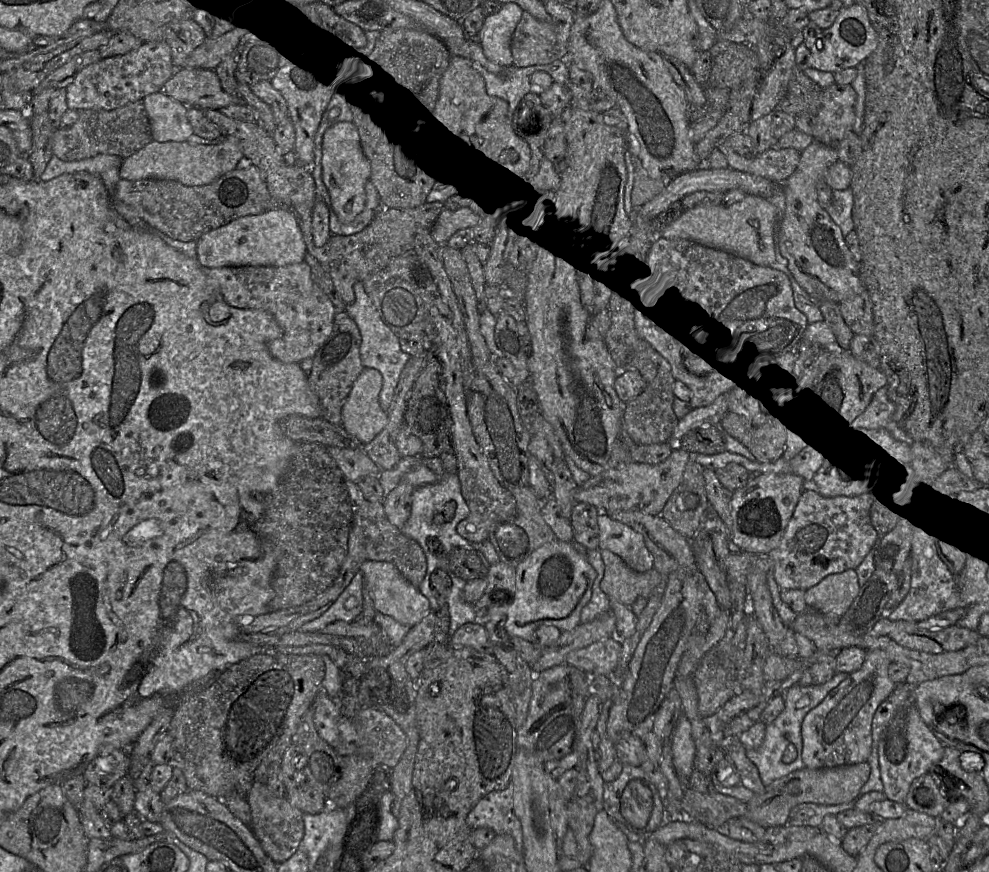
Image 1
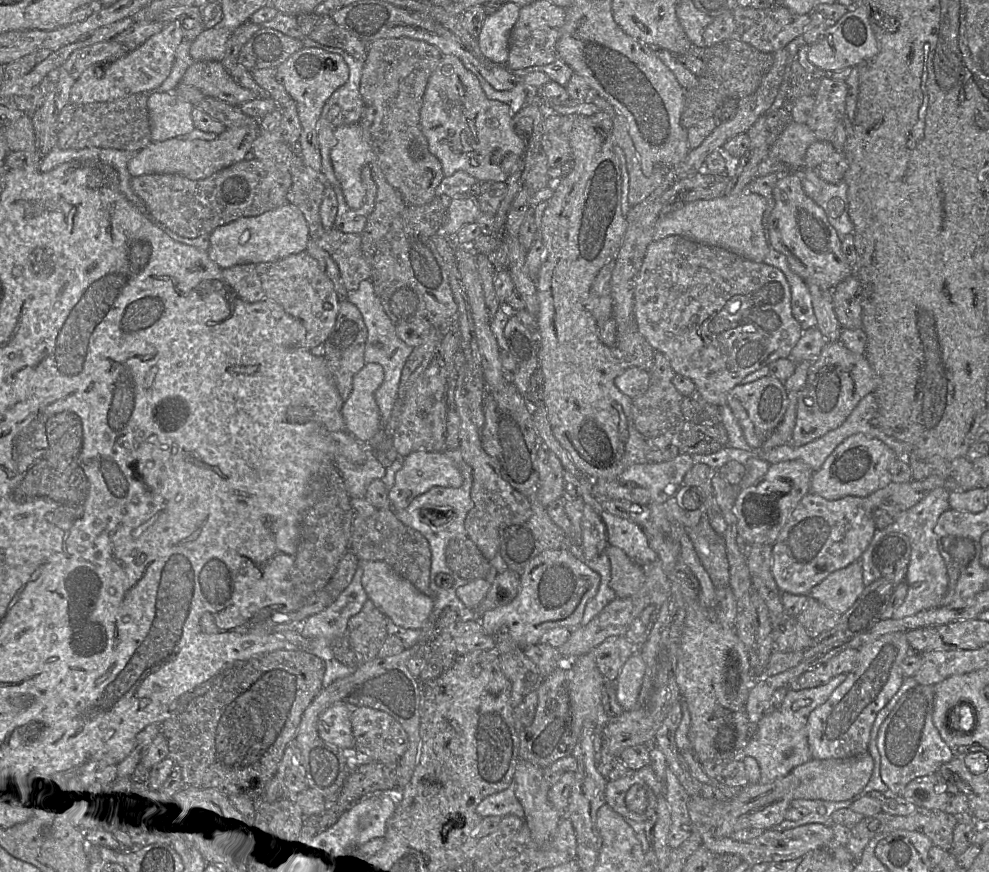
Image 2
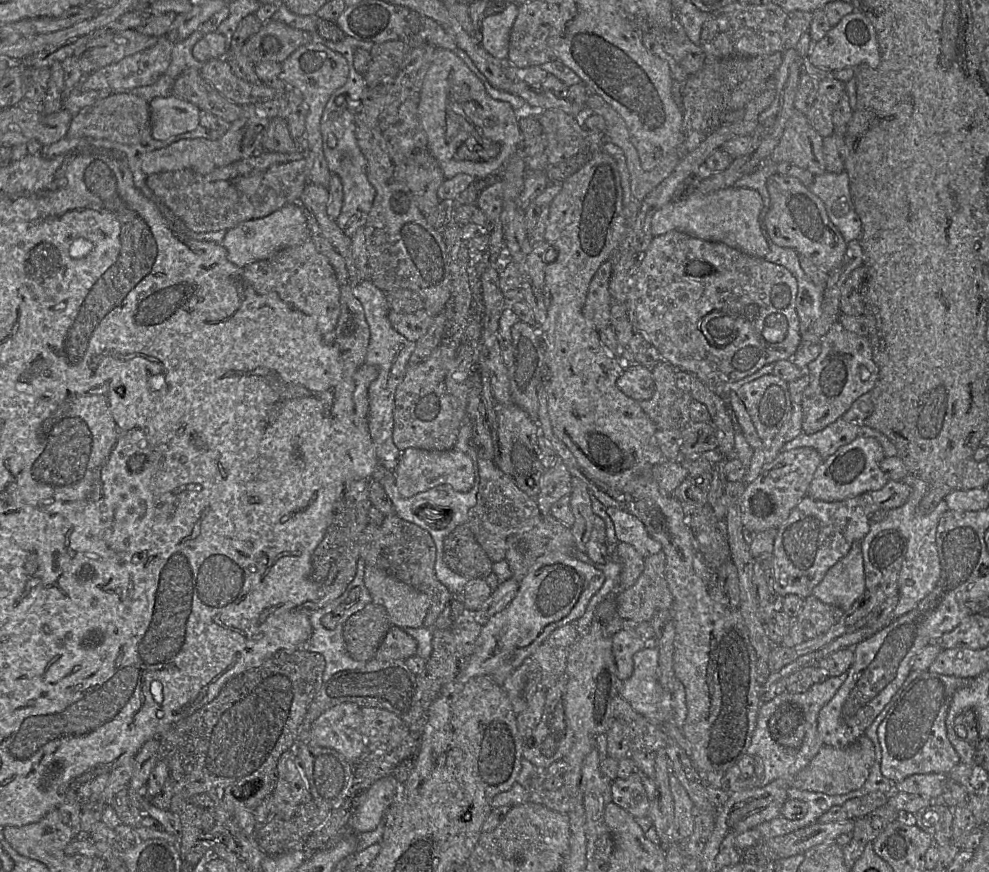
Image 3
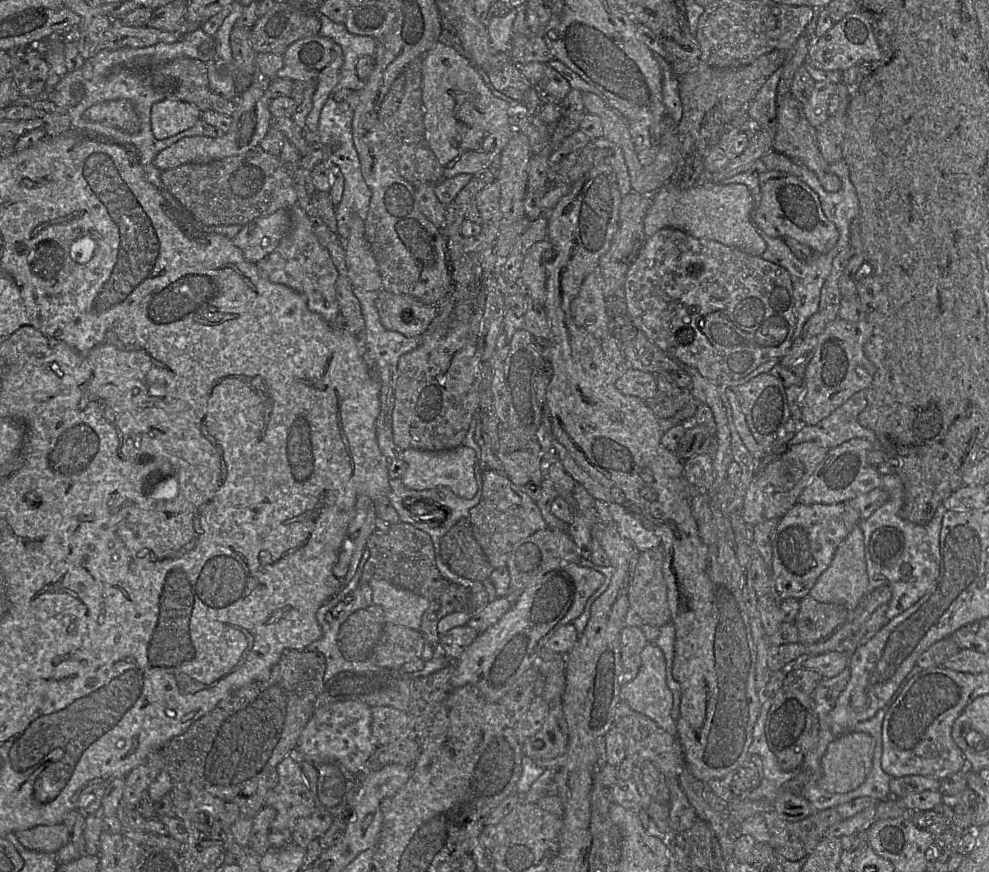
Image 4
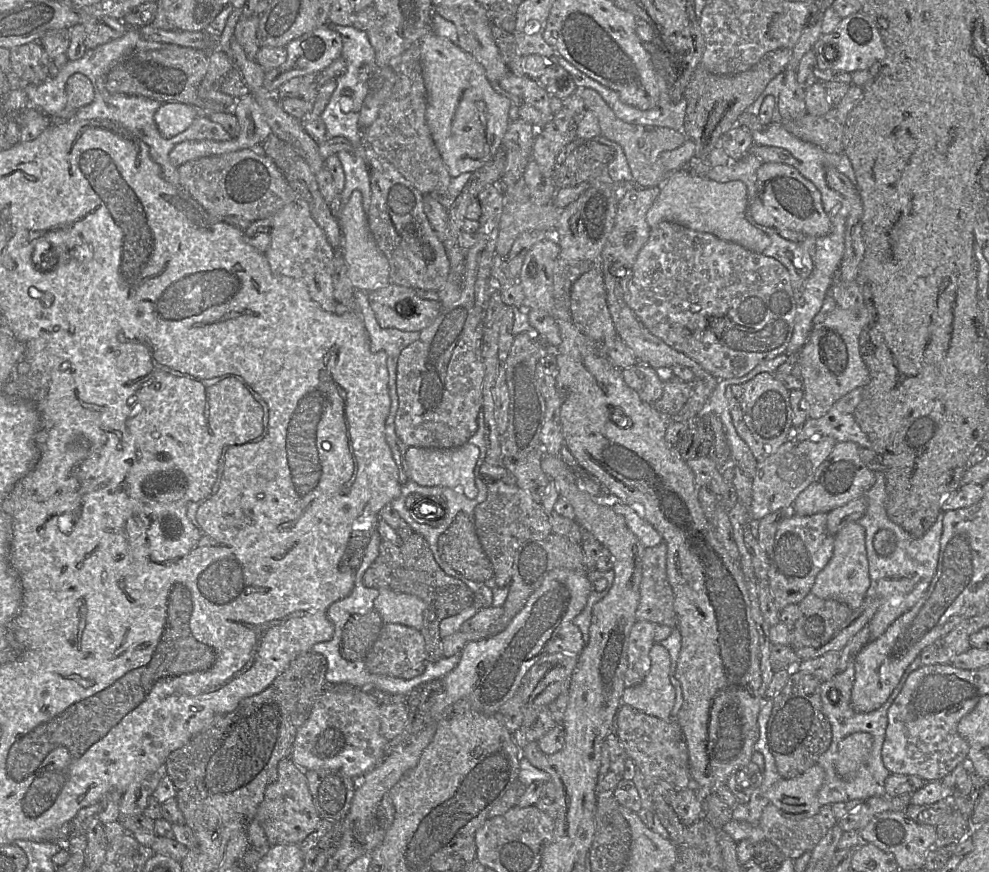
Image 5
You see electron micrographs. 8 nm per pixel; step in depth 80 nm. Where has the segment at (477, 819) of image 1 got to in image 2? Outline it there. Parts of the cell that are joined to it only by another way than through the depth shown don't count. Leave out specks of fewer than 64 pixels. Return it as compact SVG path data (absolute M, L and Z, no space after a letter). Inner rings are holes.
M512 781L510 787L499 793L487 796L477 806L477 813L482 817L515 815L525 819L524 809L515 795L516 784Z

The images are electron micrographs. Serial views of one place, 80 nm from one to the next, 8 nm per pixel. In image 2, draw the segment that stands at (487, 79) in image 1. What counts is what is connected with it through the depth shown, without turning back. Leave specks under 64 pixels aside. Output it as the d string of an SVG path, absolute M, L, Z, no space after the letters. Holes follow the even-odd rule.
M463 63L465 68L472 71L478 78L481 88L487 98L506 103L513 115L517 114L529 102L529 89L523 82L523 77L534 72L533 66L523 70L514 71L519 79L518 83L511 90L498 91L480 74L480 72L470 63Z

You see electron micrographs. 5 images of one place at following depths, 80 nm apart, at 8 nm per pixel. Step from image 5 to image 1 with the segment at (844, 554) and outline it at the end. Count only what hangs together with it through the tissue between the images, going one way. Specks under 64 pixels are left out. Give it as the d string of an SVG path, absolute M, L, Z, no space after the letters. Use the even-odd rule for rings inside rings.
M856 569L829 574L805 592L808 609L824 615L841 617L860 590Z

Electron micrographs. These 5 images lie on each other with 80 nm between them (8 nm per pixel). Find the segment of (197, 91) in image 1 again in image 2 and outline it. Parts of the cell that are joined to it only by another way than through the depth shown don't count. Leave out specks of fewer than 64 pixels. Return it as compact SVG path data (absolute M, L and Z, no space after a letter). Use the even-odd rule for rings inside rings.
M219 61L194 62L180 83L234 106L257 99L251 90L238 85Z

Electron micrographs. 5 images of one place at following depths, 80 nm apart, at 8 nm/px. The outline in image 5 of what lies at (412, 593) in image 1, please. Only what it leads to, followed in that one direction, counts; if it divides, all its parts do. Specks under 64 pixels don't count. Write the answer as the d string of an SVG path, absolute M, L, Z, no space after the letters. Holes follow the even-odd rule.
M380 588L374 600L374 609L383 623L398 623L420 630L423 625L425 603L419 597Z

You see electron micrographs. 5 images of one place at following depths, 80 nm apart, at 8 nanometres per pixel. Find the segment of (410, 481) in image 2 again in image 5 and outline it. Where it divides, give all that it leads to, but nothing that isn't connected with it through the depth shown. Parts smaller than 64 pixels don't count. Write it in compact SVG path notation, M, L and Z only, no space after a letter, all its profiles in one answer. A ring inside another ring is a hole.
M466 443L457 448L434 449L421 447L408 447L405 459L409 467L411 481L420 486L443 486L462 492L468 498L474 499L477 494L474 468L479 458L479 448Z

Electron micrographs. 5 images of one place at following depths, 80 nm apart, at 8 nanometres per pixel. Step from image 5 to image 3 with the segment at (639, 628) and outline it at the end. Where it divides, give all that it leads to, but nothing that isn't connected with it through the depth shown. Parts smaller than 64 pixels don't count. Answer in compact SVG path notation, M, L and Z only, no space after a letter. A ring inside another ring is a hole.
M624 629L612 637L612 652L620 681L627 680L633 673L633 656L636 652L646 647L646 644L634 631Z

